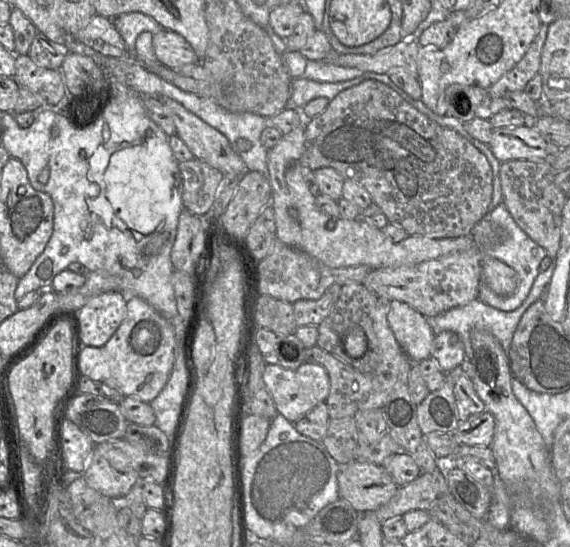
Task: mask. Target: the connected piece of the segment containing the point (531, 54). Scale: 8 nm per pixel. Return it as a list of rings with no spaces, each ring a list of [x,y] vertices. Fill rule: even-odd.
[[[543,24],[522,59],[487,90],[493,97],[505,97],[510,91],[524,90],[528,81],[539,72],[541,54],[549,24]]]

